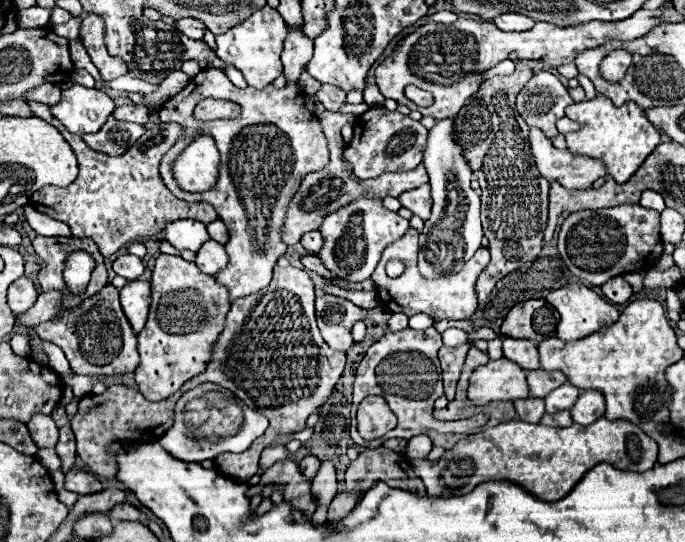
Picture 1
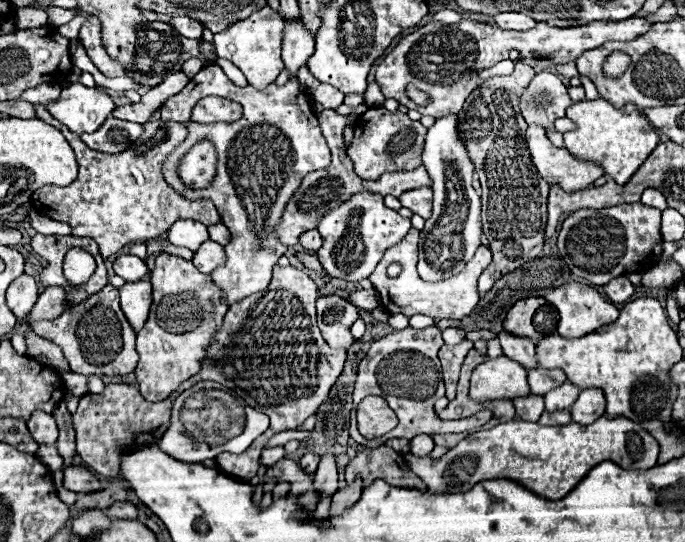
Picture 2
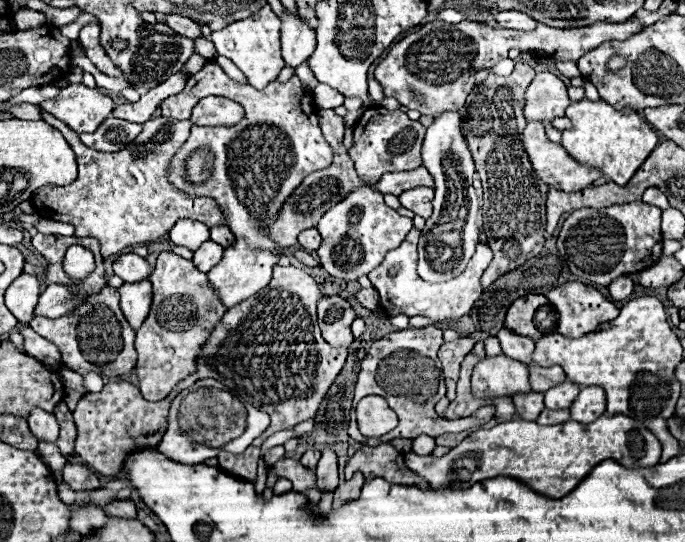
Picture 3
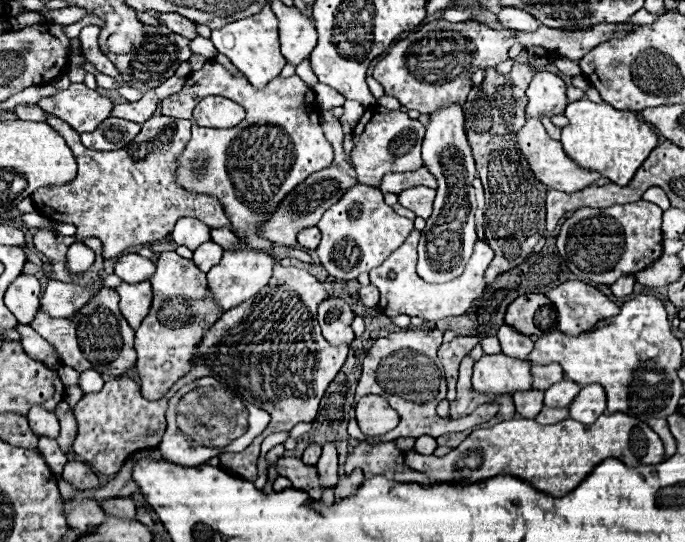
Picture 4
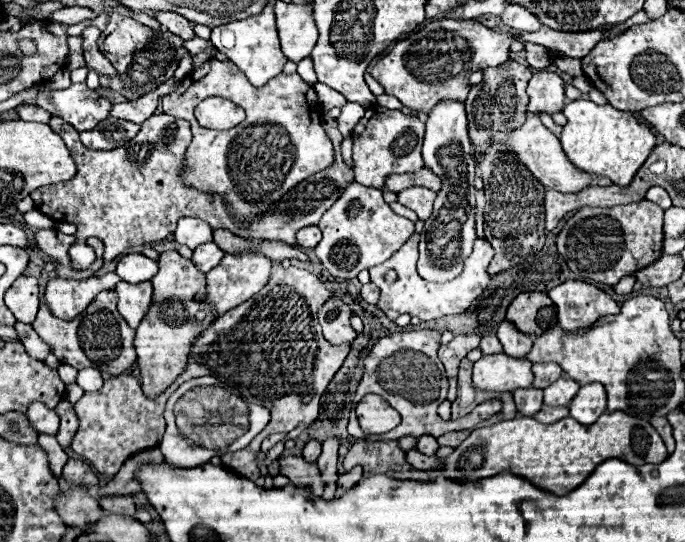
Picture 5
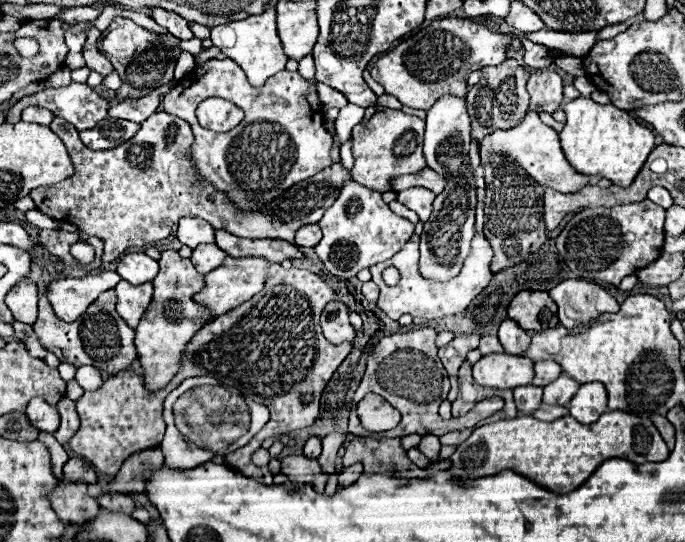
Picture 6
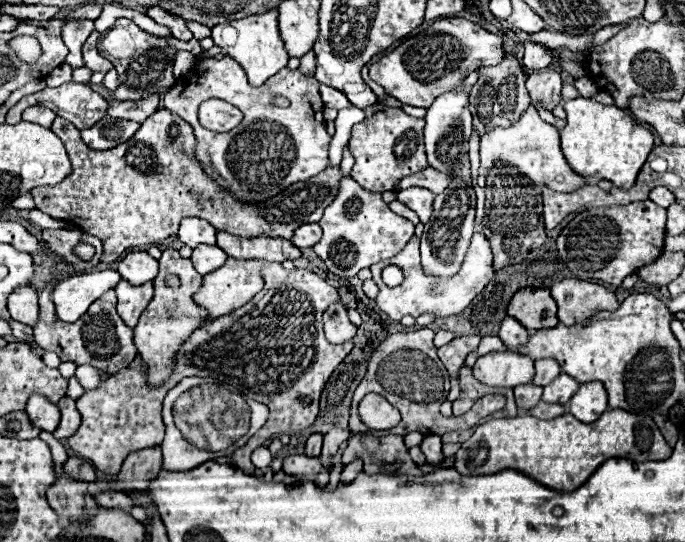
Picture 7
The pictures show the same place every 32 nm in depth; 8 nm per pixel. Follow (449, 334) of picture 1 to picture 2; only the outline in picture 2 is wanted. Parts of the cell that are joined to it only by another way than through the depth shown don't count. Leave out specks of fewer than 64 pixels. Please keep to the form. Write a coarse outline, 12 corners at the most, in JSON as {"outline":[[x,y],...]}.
{"outline":[[457,328],[442,332],[445,344],[455,345],[466,338],[466,333]]}

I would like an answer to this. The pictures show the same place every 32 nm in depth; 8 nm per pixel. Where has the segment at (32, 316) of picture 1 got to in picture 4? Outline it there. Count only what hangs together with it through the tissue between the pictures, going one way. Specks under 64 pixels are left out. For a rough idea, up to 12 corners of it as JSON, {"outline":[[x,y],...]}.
{"outline":[[48,282],[40,312],[74,316],[100,288]]}

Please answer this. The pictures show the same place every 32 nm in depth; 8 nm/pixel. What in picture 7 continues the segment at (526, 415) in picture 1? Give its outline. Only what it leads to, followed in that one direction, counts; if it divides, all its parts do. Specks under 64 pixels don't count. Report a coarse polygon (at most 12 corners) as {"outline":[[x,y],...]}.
{"outline":[[522,384],[514,388],[520,410],[532,408],[542,398],[542,386]]}

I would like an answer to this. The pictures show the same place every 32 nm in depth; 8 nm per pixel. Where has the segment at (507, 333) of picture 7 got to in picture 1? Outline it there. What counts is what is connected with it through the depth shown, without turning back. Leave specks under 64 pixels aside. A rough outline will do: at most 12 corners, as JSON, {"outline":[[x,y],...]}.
{"outline":[[502,336],[504,358],[540,370],[536,342]]}

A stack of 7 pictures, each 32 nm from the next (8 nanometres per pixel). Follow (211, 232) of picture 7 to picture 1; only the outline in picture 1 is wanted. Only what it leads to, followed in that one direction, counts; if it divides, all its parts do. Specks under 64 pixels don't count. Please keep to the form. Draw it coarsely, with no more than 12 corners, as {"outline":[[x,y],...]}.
{"outline":[[198,220],[168,222],[162,236],[178,250],[198,252],[210,240]]}

